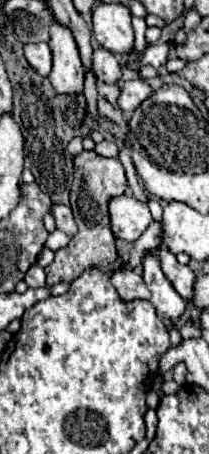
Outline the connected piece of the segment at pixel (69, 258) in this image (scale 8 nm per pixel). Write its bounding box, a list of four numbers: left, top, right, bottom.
[46,151,128,287]

